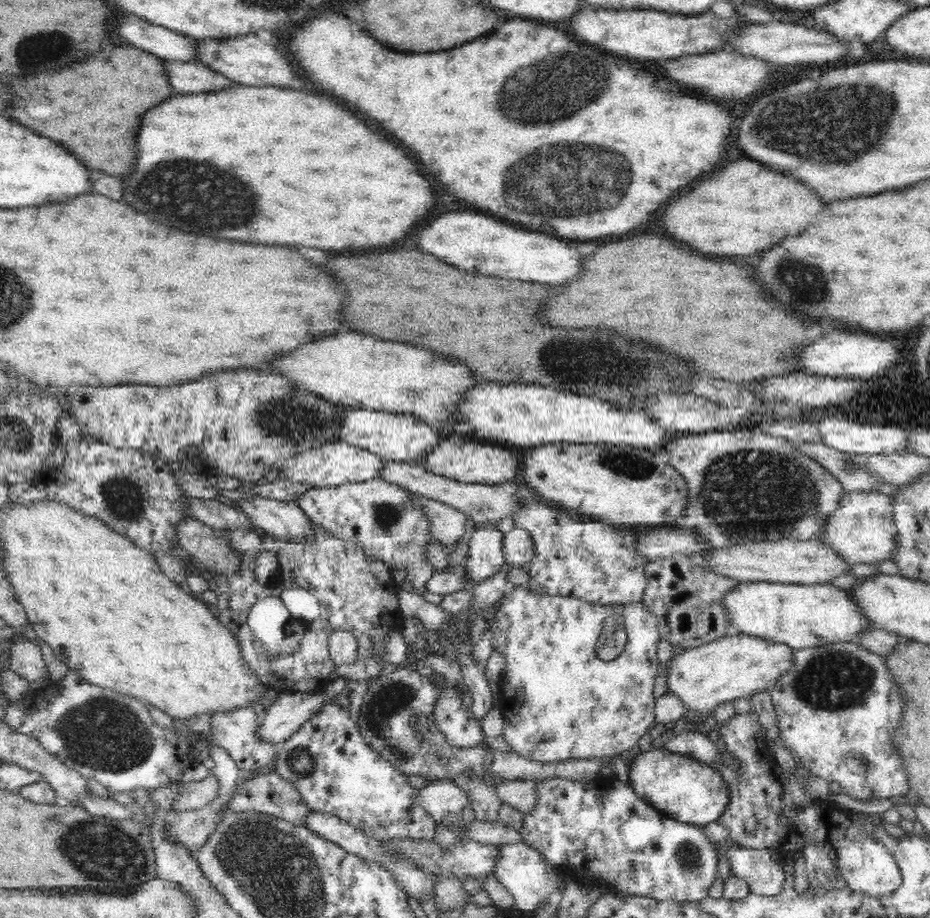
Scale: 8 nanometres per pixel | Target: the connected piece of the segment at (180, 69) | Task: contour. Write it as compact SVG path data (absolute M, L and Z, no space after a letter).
M168 60L166 63L166 71L170 75L170 85L174 87L174 91L178 94L200 94L200 92L222 92L230 86L234 86L236 82L228 78L228 76L219 73L212 67L202 62L178 62L177 60Z

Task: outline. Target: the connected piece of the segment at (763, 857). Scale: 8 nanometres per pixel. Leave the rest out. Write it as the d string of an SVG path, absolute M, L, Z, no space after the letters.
M731 846L727 852L731 872L750 883L750 892L764 898L784 892L786 871L772 854L764 849L742 849Z

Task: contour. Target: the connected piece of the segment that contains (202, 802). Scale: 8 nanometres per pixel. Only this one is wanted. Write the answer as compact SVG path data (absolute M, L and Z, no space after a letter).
M209 774L198 782L180 782L175 786L179 792L178 796L175 795L171 808L176 810L204 808L221 795L220 775L217 774Z

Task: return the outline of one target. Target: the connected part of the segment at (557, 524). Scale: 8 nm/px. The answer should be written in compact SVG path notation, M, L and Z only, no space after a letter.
M528 487L522 488L526 495L526 504L518 515L514 516L514 526L526 528L536 543L536 558L526 564L532 580L528 588L536 594L562 595L578 597L591 603L603 605L628 604L628 602L643 602L646 590L646 564L653 560L638 551L638 535L640 527L631 524L606 524L594 522L592 519L582 519L568 510L542 505L533 498L534 491Z

